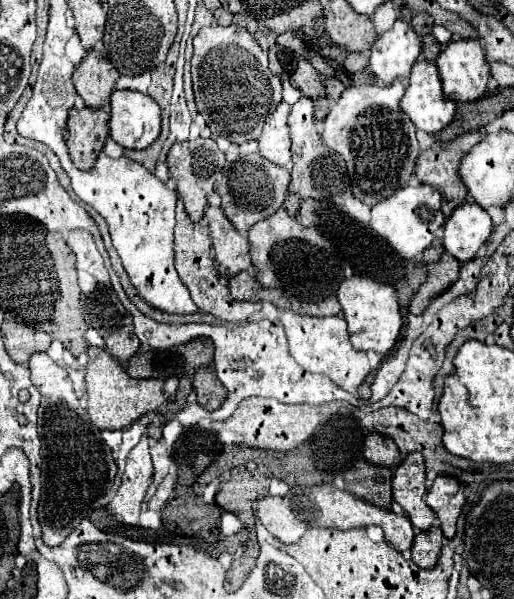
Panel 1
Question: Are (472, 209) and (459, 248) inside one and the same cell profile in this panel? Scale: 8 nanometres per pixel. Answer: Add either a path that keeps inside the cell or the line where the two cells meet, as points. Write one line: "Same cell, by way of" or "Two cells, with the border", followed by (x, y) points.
Same cell, by way of (466, 228)

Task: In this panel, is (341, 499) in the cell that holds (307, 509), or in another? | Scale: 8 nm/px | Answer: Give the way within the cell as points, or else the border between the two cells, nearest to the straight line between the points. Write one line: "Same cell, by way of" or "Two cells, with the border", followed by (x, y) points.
Same cell, by way of (318, 515)

